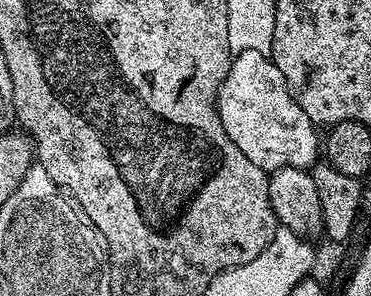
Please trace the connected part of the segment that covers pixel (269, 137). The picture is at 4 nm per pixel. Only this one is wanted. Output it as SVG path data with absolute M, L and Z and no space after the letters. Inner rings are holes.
M244 51L231 60L228 75L218 89L218 118L231 143L240 147L240 151L244 151L244 155L248 155L248 159L252 159L256 167L267 171L284 167L309 170L319 160L320 137L314 134L314 122L308 119L308 115L304 115L296 99L292 99L284 83L284 75L280 75L274 62L269 56L257 51Z

